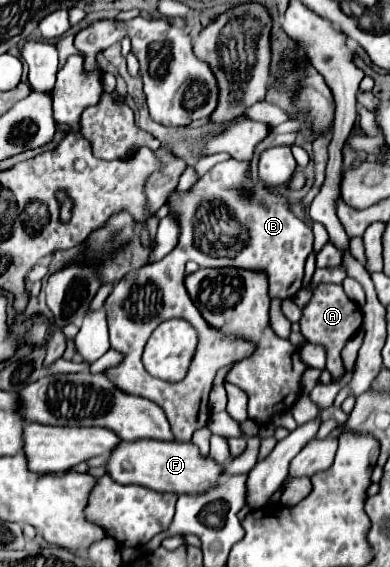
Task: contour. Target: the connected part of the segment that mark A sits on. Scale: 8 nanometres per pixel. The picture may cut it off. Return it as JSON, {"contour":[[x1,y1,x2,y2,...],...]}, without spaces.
{"contour":[[320,285,314,291,310,303,302,311,300,327,302,327,302,335,308,343,322,345,326,349,326,369,330,371,332,379,344,377,346,369,344,369,344,361,340,357,340,351,362,327,362,311,354,301,350,301,346,297,346,293,342,291,342,285]]}

